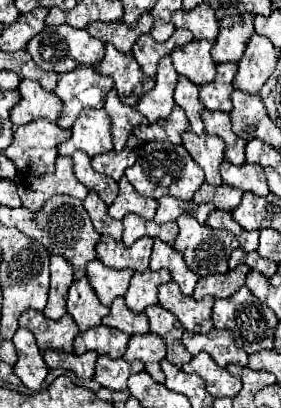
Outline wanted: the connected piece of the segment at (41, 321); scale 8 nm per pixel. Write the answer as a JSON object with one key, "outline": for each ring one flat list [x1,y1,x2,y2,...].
{"outline":[[25,311,19,317,19,325,29,329,41,351,45,349,59,349,59,351,73,351,73,339,79,335,79,327,75,327,75,321,71,319,71,315,63,315,57,321,47,319,43,313,39,311]]}

